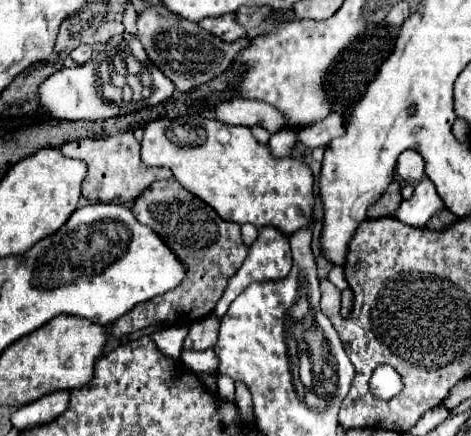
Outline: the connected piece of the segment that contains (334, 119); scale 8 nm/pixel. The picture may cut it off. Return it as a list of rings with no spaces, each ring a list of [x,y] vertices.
[[[333,112],[323,120],[317,120],[309,126],[301,126],[297,130],[297,140],[307,146],[307,148],[317,148],[317,146],[327,146],[333,138],[343,136],[343,118],[341,114]]]

